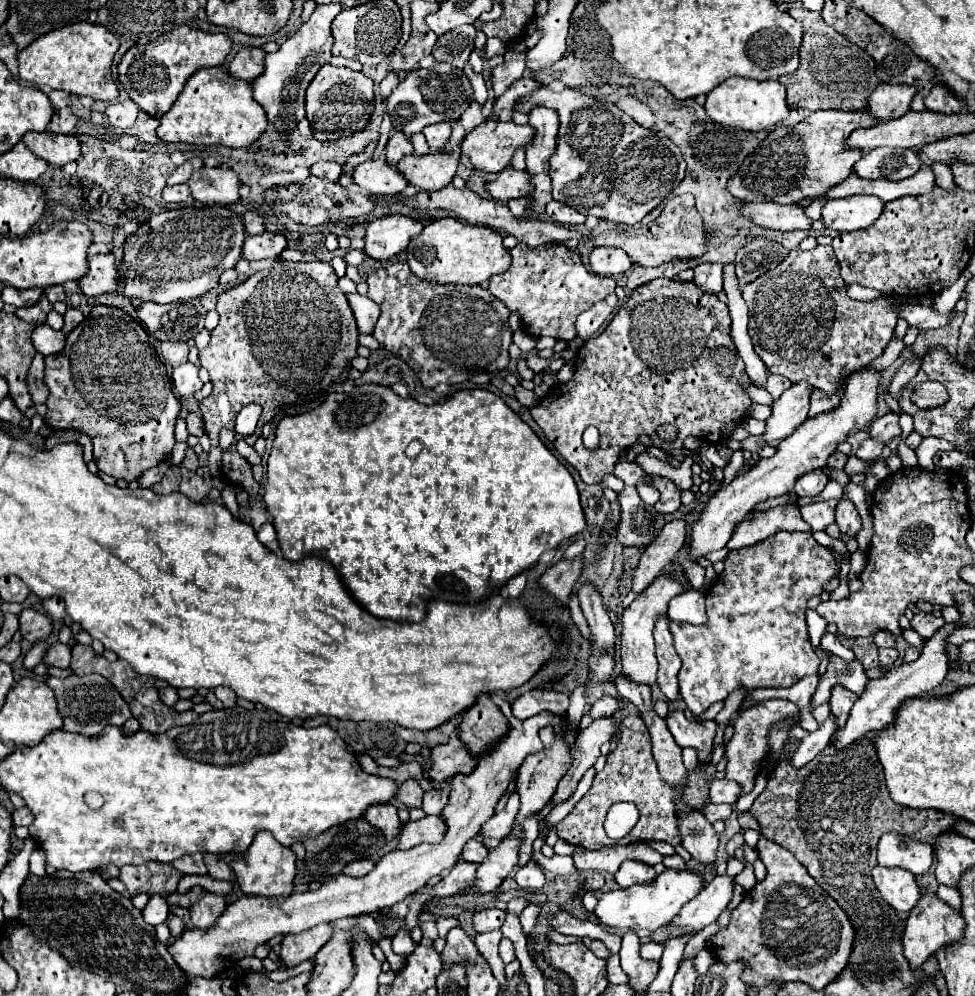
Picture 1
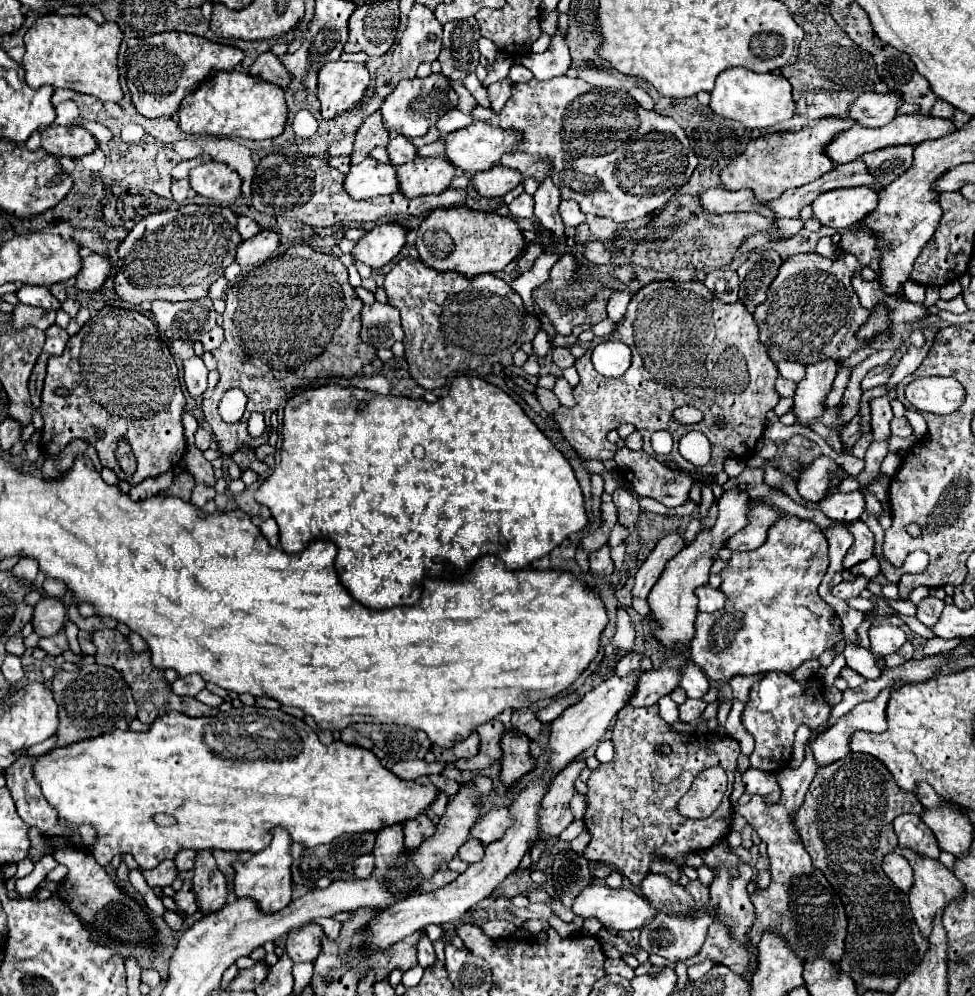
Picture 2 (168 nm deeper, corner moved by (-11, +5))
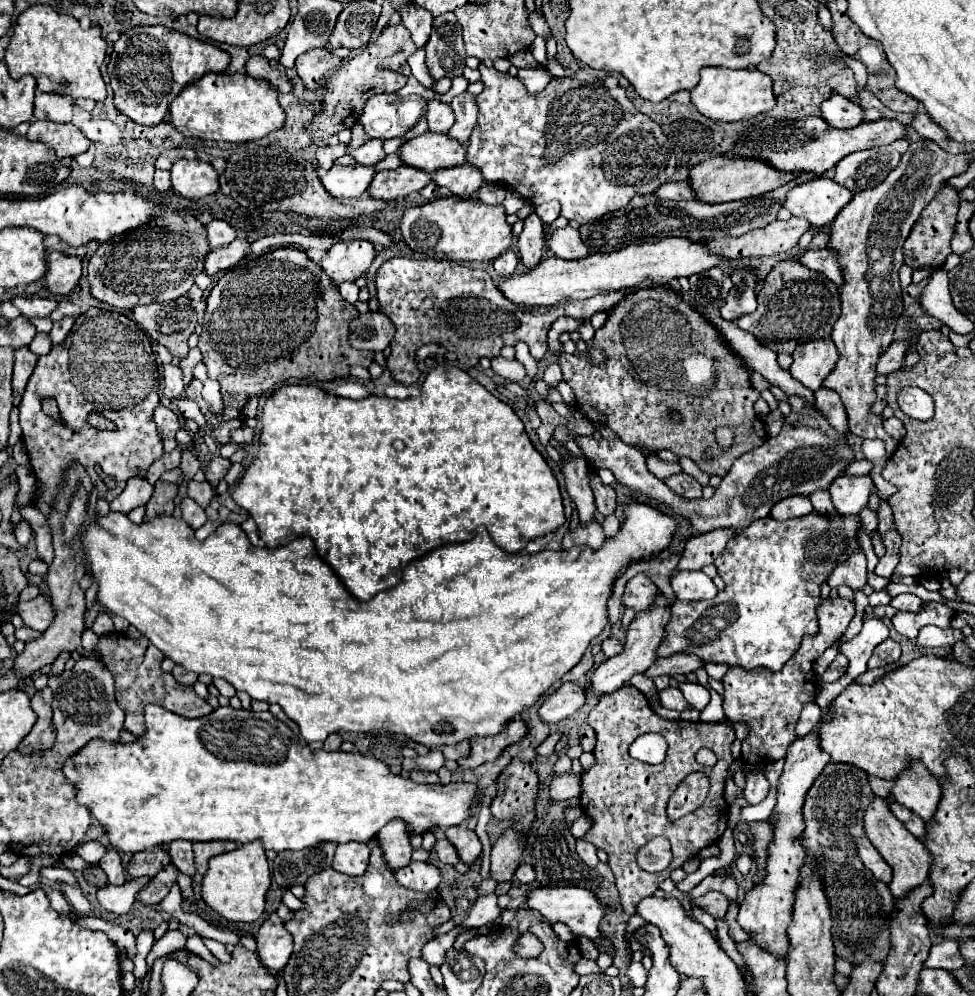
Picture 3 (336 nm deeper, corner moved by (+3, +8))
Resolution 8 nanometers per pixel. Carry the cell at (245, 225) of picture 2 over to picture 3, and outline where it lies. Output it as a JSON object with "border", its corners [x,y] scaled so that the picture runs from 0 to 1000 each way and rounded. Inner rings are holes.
{"border":[[[217,220],[211,226],[211,232],[213,232],[213,240],[215,240],[217,248],[236,246],[242,240],[242,230],[230,220]]]}

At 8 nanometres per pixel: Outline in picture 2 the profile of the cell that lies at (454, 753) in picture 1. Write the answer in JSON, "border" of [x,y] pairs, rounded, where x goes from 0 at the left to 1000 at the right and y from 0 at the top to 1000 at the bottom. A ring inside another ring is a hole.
{"border":[[[503,723],[498,727],[490,729],[492,737],[492,755],[486,761],[474,761],[468,765],[470,773],[482,773],[482,775],[492,775],[507,767],[509,763],[515,761],[515,751],[513,743],[519,737],[519,731],[513,723]]]}

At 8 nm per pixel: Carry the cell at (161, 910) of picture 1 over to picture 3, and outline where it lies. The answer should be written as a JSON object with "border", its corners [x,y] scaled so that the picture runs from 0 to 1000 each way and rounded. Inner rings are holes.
{"border":[[[172,933],[164,943],[158,945],[158,951],[152,957],[152,961],[150,961],[152,971],[156,969],[158,963],[164,963],[164,961],[168,961],[168,959],[181,955],[181,953],[187,953],[187,951],[191,951],[191,941],[185,935],[174,935]]]}

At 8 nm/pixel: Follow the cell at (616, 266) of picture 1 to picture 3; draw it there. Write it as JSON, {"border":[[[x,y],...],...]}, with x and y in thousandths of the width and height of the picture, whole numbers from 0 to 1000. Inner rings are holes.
{"border":[[[578,228],[568,232],[566,236],[560,236],[560,246],[564,252],[574,260],[599,260],[603,258],[603,250],[595,240],[595,234],[587,228]]]}

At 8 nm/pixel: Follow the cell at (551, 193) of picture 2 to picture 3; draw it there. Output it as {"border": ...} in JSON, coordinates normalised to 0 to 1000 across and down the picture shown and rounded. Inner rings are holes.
{"border":[[[546,212],[537,222],[537,232],[531,236],[531,250],[537,266],[550,268],[556,260],[558,246],[560,246],[558,224],[550,216],[550,212]]]}

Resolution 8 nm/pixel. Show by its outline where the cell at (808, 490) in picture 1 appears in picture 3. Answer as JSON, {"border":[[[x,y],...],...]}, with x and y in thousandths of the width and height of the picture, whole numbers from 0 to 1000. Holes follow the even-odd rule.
{"border":[[[818,497],[818,499],[806,499],[802,503],[798,503],[792,509],[792,519],[798,523],[806,523],[806,521],[814,521],[814,519],[823,519],[829,517],[833,513],[833,505],[829,499]]]}

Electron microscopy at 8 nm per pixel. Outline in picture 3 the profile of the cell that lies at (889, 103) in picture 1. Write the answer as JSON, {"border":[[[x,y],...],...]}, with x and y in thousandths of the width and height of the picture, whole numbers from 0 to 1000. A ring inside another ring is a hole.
{"border":[[[853,95],[851,99],[847,99],[841,105],[841,109],[843,109],[845,121],[849,121],[853,128],[862,128],[862,130],[878,128],[884,123],[884,117],[886,117],[886,109],[882,107],[880,101],[872,101],[862,95]]]}

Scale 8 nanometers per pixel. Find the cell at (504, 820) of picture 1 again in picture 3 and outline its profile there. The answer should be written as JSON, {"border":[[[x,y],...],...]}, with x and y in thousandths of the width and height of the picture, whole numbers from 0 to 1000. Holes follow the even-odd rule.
{"border":[[[472,828],[472,830],[459,830],[455,836],[457,836],[457,842],[470,852],[472,862],[478,868],[484,868],[490,862],[492,854],[494,854],[494,848],[492,848],[490,838],[484,832]]]}

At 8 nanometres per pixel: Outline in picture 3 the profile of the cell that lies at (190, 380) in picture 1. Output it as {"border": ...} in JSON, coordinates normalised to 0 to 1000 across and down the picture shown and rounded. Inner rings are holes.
{"border":[[[168,366],[168,397],[174,401],[183,401],[189,395],[189,377],[183,366]]]}

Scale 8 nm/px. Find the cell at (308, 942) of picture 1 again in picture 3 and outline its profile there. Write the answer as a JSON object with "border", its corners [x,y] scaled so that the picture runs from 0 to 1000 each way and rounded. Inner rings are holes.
{"border":[[[279,917],[279,921],[269,927],[263,947],[265,947],[265,961],[269,969],[277,973],[291,973],[302,953],[302,943],[293,935],[291,927],[283,917]]]}

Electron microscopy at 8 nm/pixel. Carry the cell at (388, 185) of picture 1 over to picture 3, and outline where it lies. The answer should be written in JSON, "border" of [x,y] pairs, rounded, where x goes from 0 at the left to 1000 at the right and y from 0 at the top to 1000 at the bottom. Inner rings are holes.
{"border":[[[343,166],[330,178],[330,186],[334,188],[334,192],[338,196],[349,198],[349,200],[371,198],[377,192],[384,174],[386,174],[386,170],[377,168],[377,166],[363,166],[363,168]]]}

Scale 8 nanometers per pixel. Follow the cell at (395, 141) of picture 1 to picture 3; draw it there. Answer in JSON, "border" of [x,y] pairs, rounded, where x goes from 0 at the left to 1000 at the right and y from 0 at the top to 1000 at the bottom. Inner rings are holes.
{"border":[[[377,140],[371,148],[357,152],[369,166],[386,166],[396,158],[390,140]]]}

